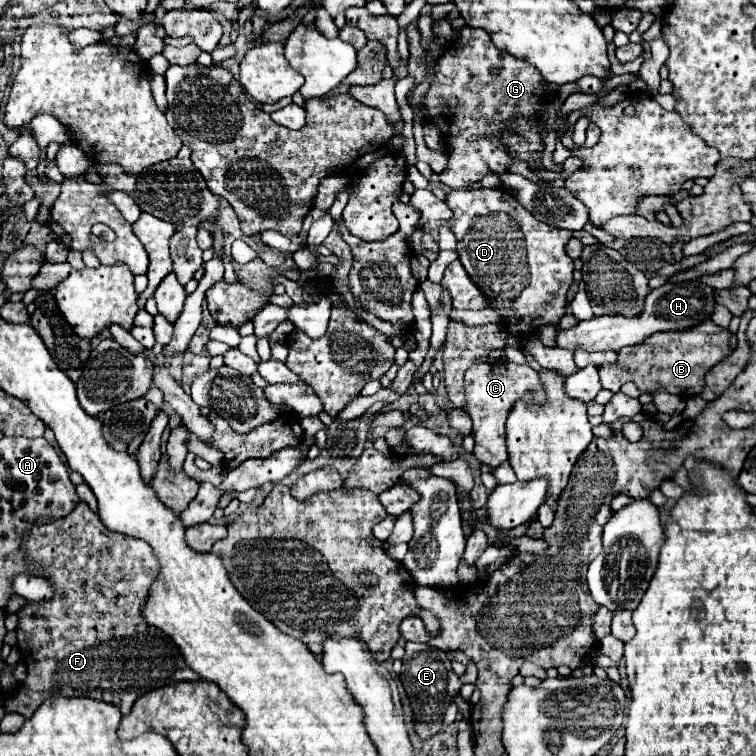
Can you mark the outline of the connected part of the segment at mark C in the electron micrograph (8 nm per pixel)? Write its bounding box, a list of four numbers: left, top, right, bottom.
[462,360,546,470]

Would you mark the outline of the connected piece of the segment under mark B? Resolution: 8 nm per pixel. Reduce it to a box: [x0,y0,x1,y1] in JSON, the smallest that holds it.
[600,322,732,396]

